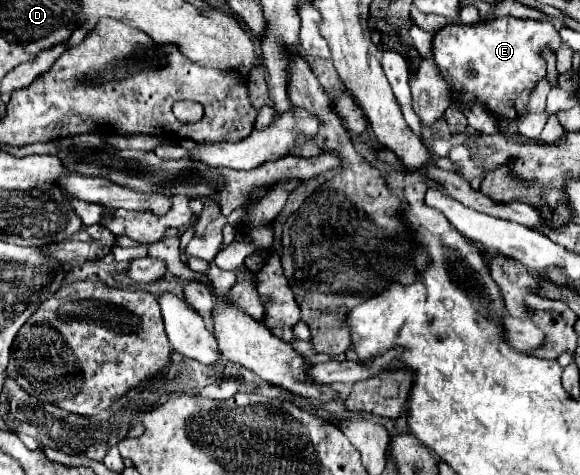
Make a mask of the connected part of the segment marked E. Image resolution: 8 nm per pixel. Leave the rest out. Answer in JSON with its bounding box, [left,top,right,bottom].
[432,16,562,118]

